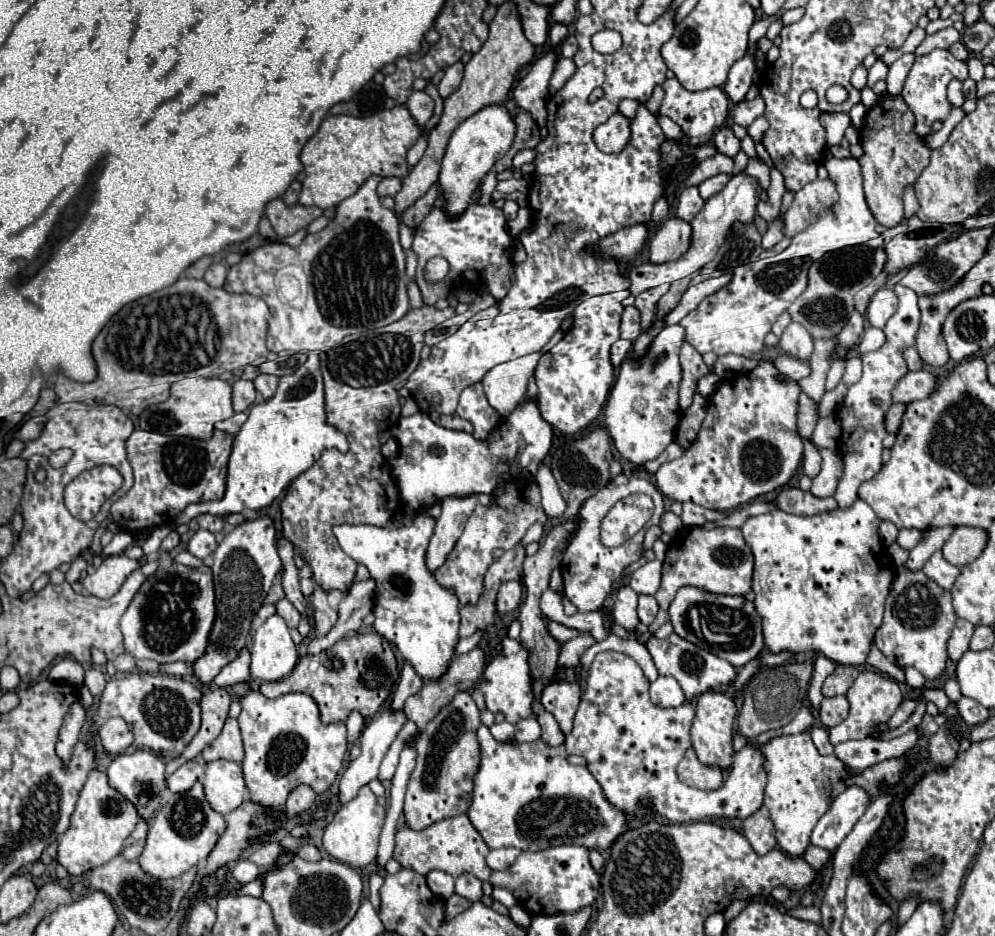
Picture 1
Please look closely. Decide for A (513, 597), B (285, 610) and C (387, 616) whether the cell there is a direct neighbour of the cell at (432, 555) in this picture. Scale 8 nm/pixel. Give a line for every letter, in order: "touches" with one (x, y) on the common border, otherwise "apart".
A: apart
B: apart
C: touches (427, 548)

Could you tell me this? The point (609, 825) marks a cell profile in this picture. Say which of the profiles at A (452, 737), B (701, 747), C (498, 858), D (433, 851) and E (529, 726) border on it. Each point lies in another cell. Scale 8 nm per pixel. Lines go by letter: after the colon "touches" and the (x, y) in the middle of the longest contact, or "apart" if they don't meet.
A: touches (478, 767)
B: apart
C: touches (506, 845)
D: touches (477, 831)
E: touches (526, 742)

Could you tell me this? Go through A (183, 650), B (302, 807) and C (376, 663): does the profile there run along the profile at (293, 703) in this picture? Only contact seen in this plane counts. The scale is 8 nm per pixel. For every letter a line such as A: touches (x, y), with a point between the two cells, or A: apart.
A: apart
B: touches (293, 789)
C: touches (307, 695)

